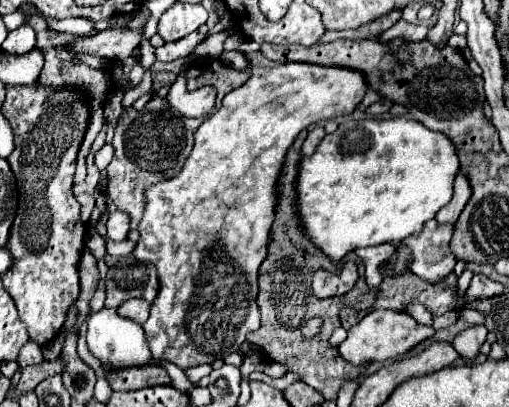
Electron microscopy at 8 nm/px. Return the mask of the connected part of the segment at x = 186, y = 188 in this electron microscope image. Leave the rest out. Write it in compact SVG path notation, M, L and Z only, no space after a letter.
M287 61L287 63L277 65L277 67L253 67L251 77L241 87L229 91L223 99L223 107L201 123L201 127L195 133L193 151L187 157L181 173L173 179L159 181L159 183L151 185L145 191L147 211L145 211L145 215L141 219L141 225L139 225L141 239L137 241L137 247L135 247L133 255L141 261L155 263L155 267L159 271L159 283L161 283L159 297L151 303L151 315L143 325L145 333L147 333L147 339L149 339L149 349L151 349L153 359L167 359L167 361L179 365L181 369L187 369L187 367L193 367L193 365L203 365L203 363L213 363L215 359L223 359L229 353L239 351L239 347L245 341L247 333L259 329L257 269L259 269L261 261L265 259L269 229L271 229L271 221L275 217L273 215L275 213L275 185L279 181L279 169L283 167L283 157L287 155L287 151L295 143L295 137L303 129L307 129L309 125L313 125L317 121L327 121L327 119L351 115L353 109L361 103L365 91L367 91L367 85L363 85L363 73L349 73L349 69L325 67L325 65L307 65L307 63L299 63L299 61Z

